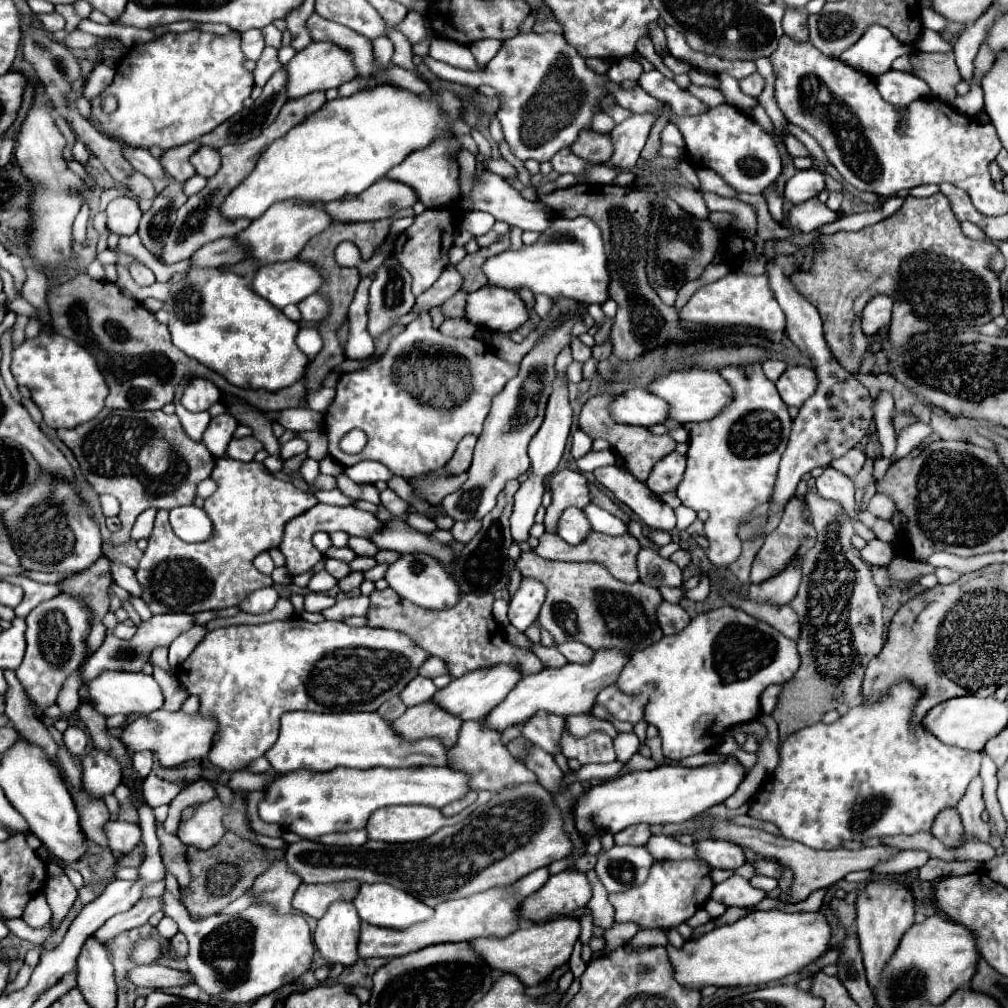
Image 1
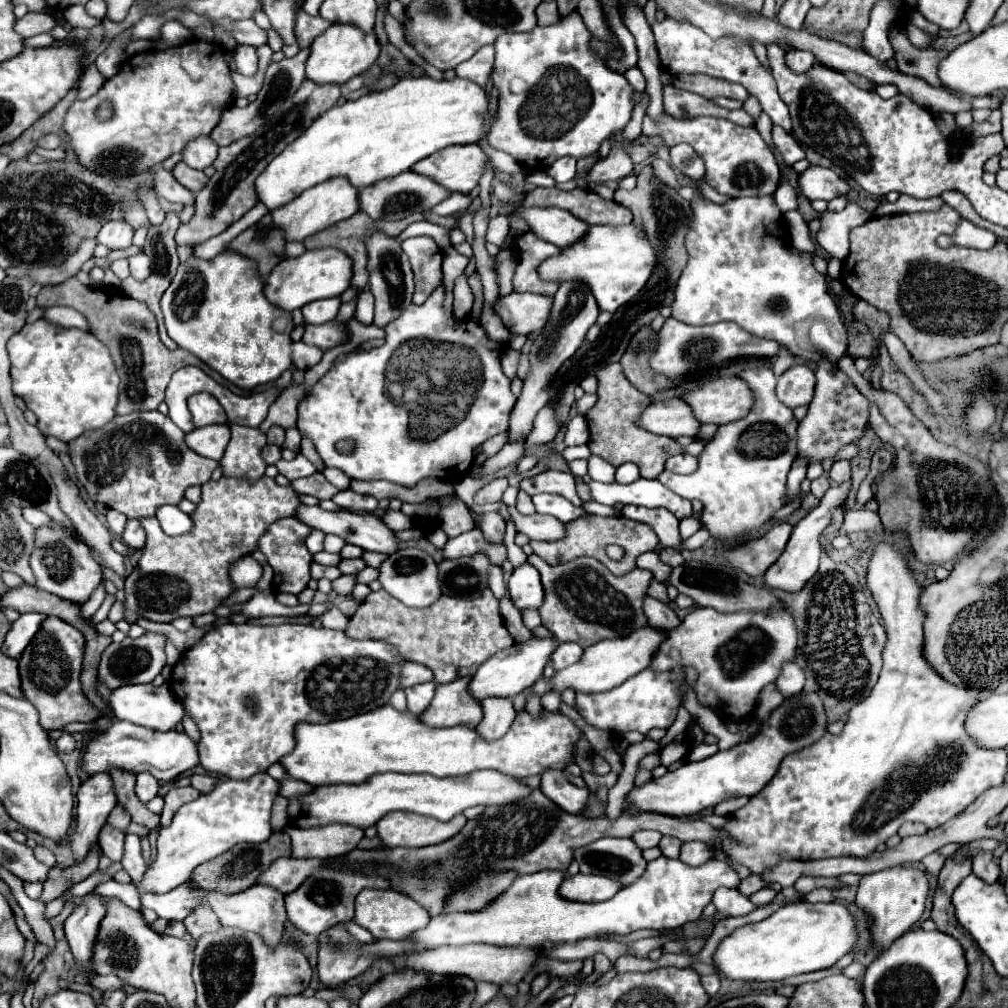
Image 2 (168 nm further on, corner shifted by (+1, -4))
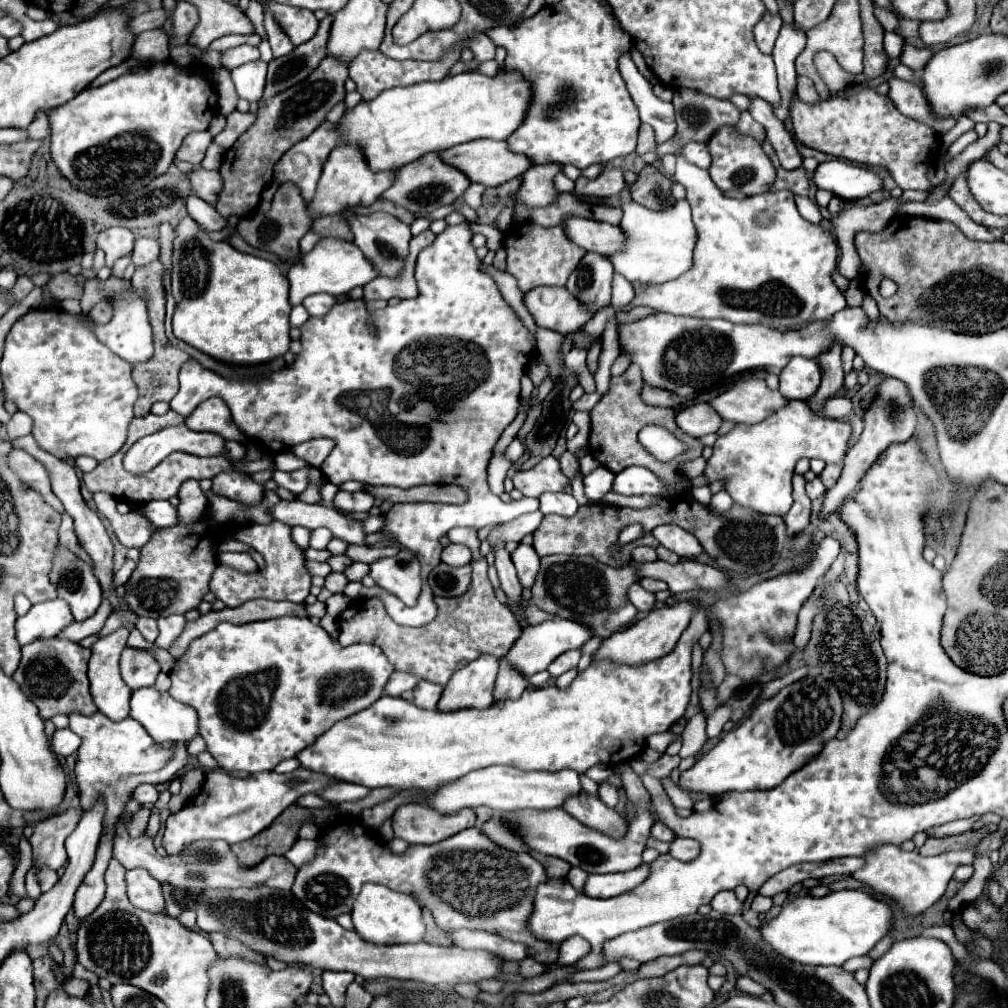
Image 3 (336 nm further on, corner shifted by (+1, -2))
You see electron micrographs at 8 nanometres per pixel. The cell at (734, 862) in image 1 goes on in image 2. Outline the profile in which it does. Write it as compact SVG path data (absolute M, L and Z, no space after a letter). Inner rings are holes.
M690 841L682 845L682 853L680 859L688 865L704 865L708 861L714 859L714 851L706 845L706 843L698 843L698 841Z

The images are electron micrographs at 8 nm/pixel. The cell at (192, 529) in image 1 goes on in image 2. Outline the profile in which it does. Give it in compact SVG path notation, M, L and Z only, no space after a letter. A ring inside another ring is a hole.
M162 505L162 509L156 513L156 519L160 521L160 527L166 535L186 535L194 527L192 517L174 505Z

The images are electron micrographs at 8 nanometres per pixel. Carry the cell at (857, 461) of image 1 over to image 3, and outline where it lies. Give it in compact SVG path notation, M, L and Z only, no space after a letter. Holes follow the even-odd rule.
M832 463L824 467L824 471L820 473L820 479L822 479L822 483L824 483L826 489L832 489L832 487L836 485L836 481L838 481L838 477L840 477L840 471L842 471L842 467L832 465Z

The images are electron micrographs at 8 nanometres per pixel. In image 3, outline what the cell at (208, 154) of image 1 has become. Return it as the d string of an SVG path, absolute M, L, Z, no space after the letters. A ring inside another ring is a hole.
M200 131L200 133L190 133L186 135L182 147L176 153L178 161L190 161L190 163L200 163L204 159L204 153L208 149L208 145L212 143L212 135L208 131Z

